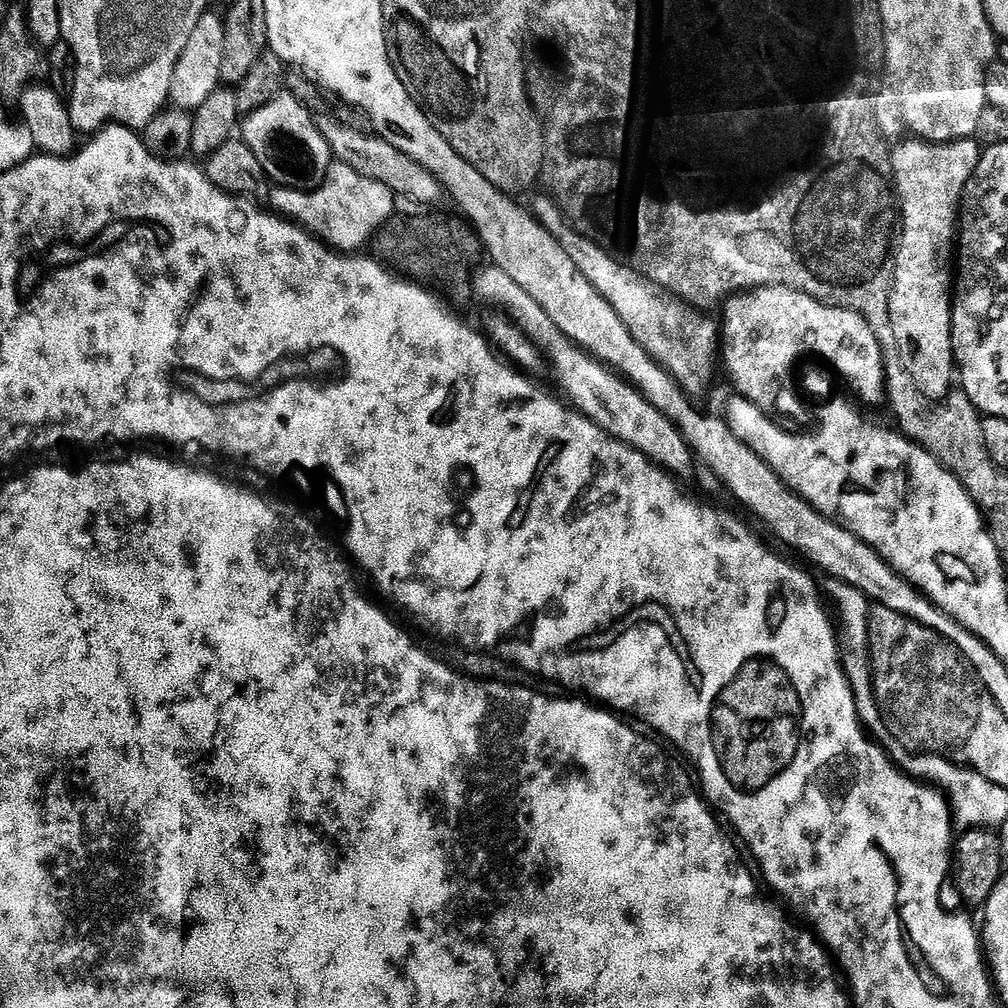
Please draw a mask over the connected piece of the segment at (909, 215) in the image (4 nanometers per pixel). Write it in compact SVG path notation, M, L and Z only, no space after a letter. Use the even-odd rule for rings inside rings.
M905 139L892 148L892 169L894 170L894 183L897 197L902 202L902 210L906 218L906 226L902 233L902 246L899 246L898 262L900 264L952 264L958 252L958 217L960 214L960 199L964 196L966 186L974 174L974 170L980 161L981 145L976 145L975 139L953 140L951 144L932 144L929 140Z

